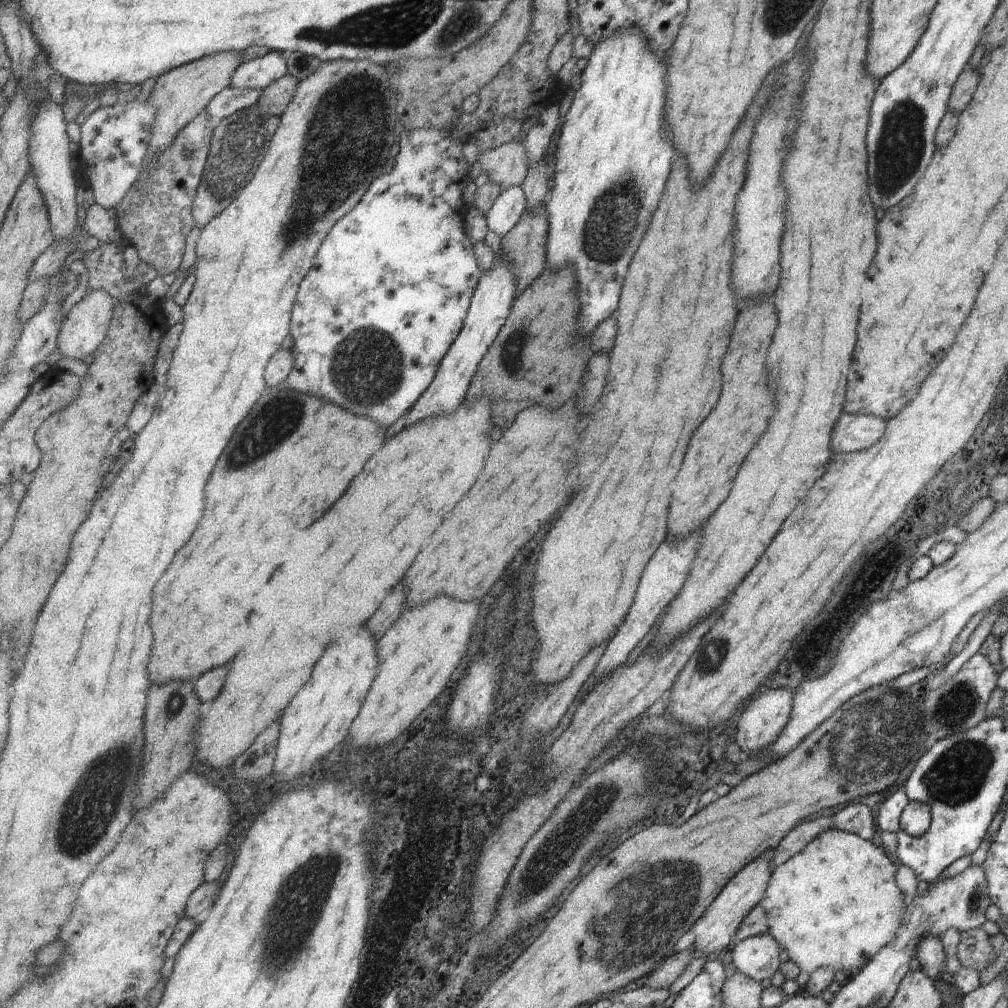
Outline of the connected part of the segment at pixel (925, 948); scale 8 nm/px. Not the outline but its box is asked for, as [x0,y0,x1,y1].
[915,937,947,982]

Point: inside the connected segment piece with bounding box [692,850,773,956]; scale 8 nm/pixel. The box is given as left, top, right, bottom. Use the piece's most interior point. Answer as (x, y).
(716, 929)

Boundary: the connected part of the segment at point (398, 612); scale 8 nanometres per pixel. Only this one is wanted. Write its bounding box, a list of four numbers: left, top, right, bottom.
[368,584,406,640]

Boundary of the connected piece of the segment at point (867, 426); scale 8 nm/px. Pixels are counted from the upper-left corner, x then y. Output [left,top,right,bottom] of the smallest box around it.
[832,413,886,453]

